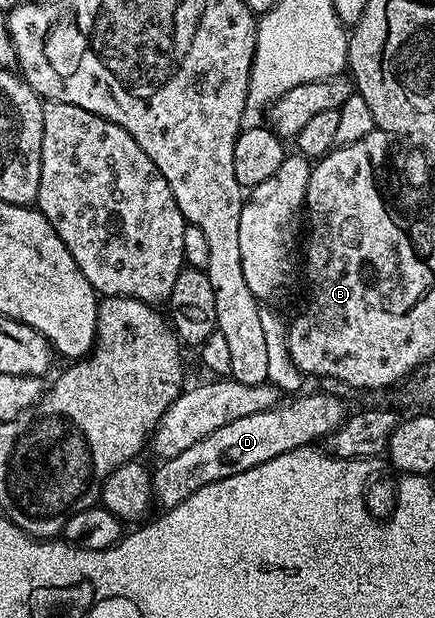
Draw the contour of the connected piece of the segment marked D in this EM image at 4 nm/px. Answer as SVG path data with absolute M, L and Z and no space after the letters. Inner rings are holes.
M297 395L294 399L282 398L277 406L263 413L239 417L215 429L215 433L203 437L203 441L195 441L195 445L183 449L183 453L160 460L156 464L158 467L154 466L151 471L152 502L156 506L158 503L161 509L174 507L191 497L191 493L203 489L203 485L235 477L235 473L255 469L255 465L263 465L263 461L316 444L316 439L324 440L332 435L346 414L347 408L337 395Z

